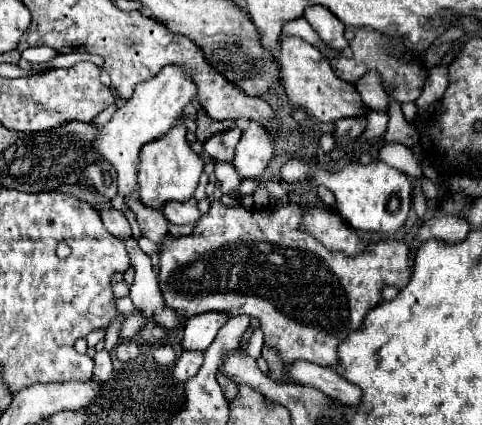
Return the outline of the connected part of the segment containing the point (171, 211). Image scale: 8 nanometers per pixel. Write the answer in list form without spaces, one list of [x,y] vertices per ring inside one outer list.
[[[190,199],[186,203],[166,203],[162,211],[168,221],[175,225],[196,223],[200,217],[200,211],[196,207],[196,199]]]

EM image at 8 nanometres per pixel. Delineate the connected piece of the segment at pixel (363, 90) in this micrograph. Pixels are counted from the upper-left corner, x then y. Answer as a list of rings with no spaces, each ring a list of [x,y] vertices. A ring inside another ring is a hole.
[[[368,71],[366,77],[362,77],[360,81],[356,81],[356,91],[360,93],[362,101],[366,105],[370,105],[372,109],[386,109],[388,111],[388,93],[382,87],[382,79],[378,77],[378,73]]]

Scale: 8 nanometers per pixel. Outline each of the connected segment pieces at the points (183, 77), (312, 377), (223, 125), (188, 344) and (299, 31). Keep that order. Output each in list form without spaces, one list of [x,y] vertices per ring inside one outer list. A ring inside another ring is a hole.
[[[166,65],[154,79],[140,83],[134,89],[134,95],[124,103],[124,107],[120,107],[114,113],[112,121],[108,121],[100,129],[94,141],[94,149],[102,161],[110,161],[112,167],[116,169],[120,195],[130,195],[136,189],[136,169],[138,169],[140,147],[148,141],[162,137],[170,127],[174,127],[184,107],[194,101],[196,93],[198,93],[198,87],[194,87],[194,79],[190,79],[190,73],[186,69],[176,65]]]
[[[296,361],[290,365],[290,375],[294,383],[316,387],[348,407],[356,409],[358,403],[362,403],[362,389],[342,379],[342,375],[332,367],[314,365],[308,361]]]
[[[198,105],[198,121],[196,121],[196,125],[198,125],[198,131],[196,131],[196,137],[198,137],[198,141],[206,141],[208,137],[212,137],[214,133],[218,133],[218,131],[226,131],[226,129],[232,129],[232,127],[236,127],[238,125],[238,121],[234,119],[234,121],[212,121],[210,119],[210,115],[204,111],[204,107],[202,105]]]
[[[210,311],[202,315],[194,315],[186,321],[182,347],[190,351],[204,351],[214,341],[218,329],[230,319],[230,315],[222,315],[222,311]]]
[[[302,17],[292,19],[292,21],[286,21],[284,27],[282,27],[282,35],[296,35],[296,37],[302,37],[304,41],[312,43],[314,47],[320,47],[320,51],[322,51],[324,55],[336,55],[334,49],[322,45],[322,41],[316,37],[316,33],[312,31],[312,27],[310,27]],[[322,47],[324,47],[324,49],[322,49]]]

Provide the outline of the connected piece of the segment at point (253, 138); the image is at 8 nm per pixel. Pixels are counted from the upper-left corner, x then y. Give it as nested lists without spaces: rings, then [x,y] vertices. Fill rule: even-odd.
[[[250,123],[236,145],[236,157],[232,165],[244,179],[258,179],[274,159],[274,151],[276,137],[264,127],[258,127],[258,123]]]

